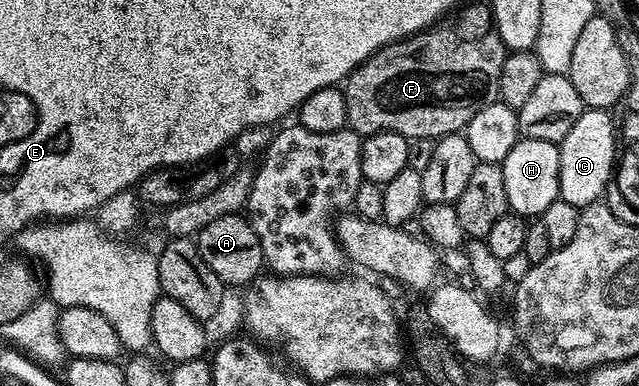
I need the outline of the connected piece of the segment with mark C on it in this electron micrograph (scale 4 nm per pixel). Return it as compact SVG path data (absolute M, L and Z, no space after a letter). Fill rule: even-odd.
M585 108L578 116L578 124L570 128L560 147L560 198L577 208L587 208L605 197L614 178L614 167L618 162L618 126L612 123L608 110Z

